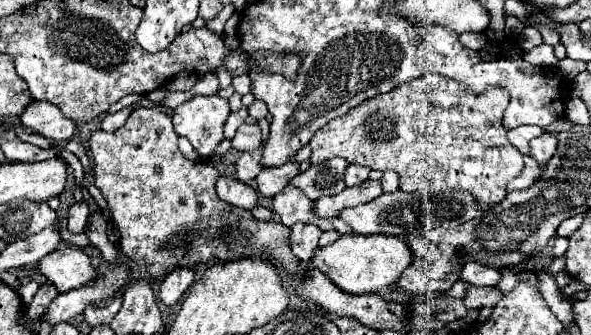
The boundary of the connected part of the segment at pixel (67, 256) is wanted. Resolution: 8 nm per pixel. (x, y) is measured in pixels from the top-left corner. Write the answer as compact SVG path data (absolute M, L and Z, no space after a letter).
M60 247L40 259L40 273L50 279L58 293L84 287L100 277L100 269L92 265L90 257L76 247Z

